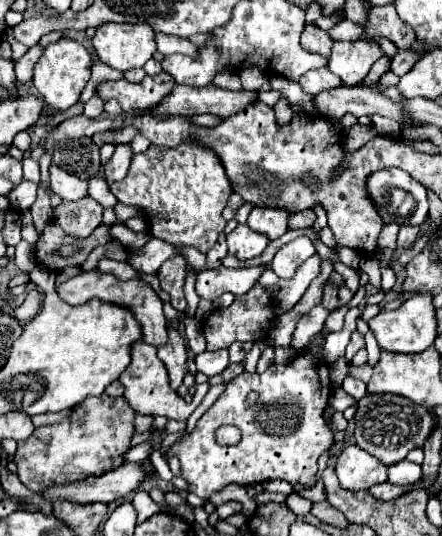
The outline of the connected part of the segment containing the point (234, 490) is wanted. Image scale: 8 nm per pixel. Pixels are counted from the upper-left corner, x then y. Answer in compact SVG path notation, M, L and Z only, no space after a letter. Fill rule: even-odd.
M228 484L226 488L222 488L220 492L216 492L216 494L210 496L210 502L214 506L218 506L218 504L222 504L226 500L238 500L244 506L242 508L242 514L246 514L246 516L254 514L254 510L256 510L256 502L250 500L250 496L246 494L246 488L240 486L240 484ZM250 502L252 502L252 508L250 508Z

